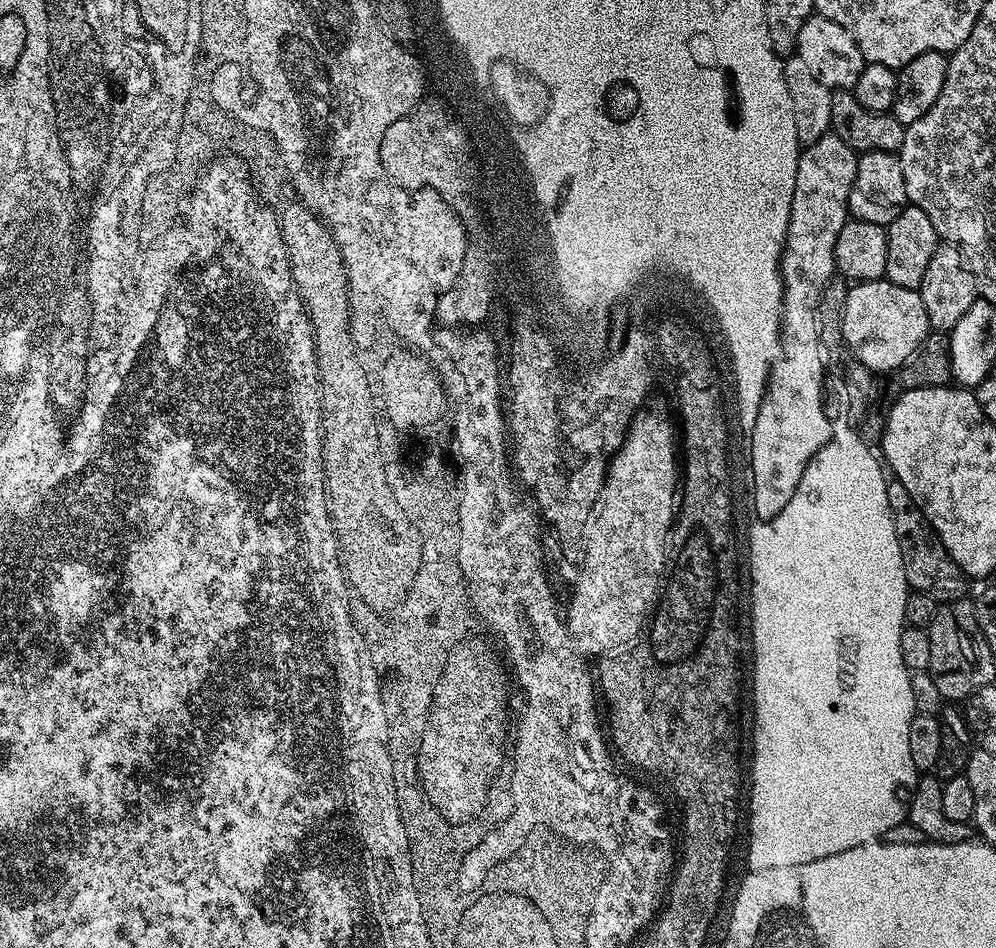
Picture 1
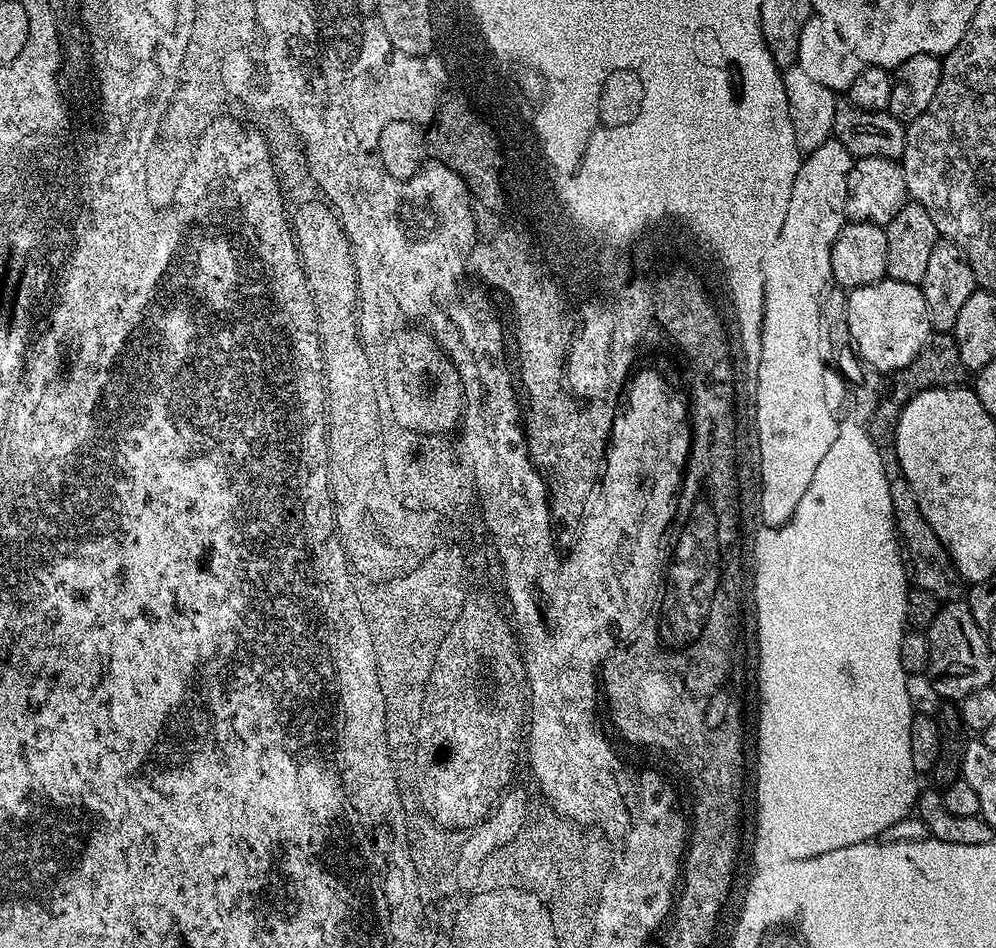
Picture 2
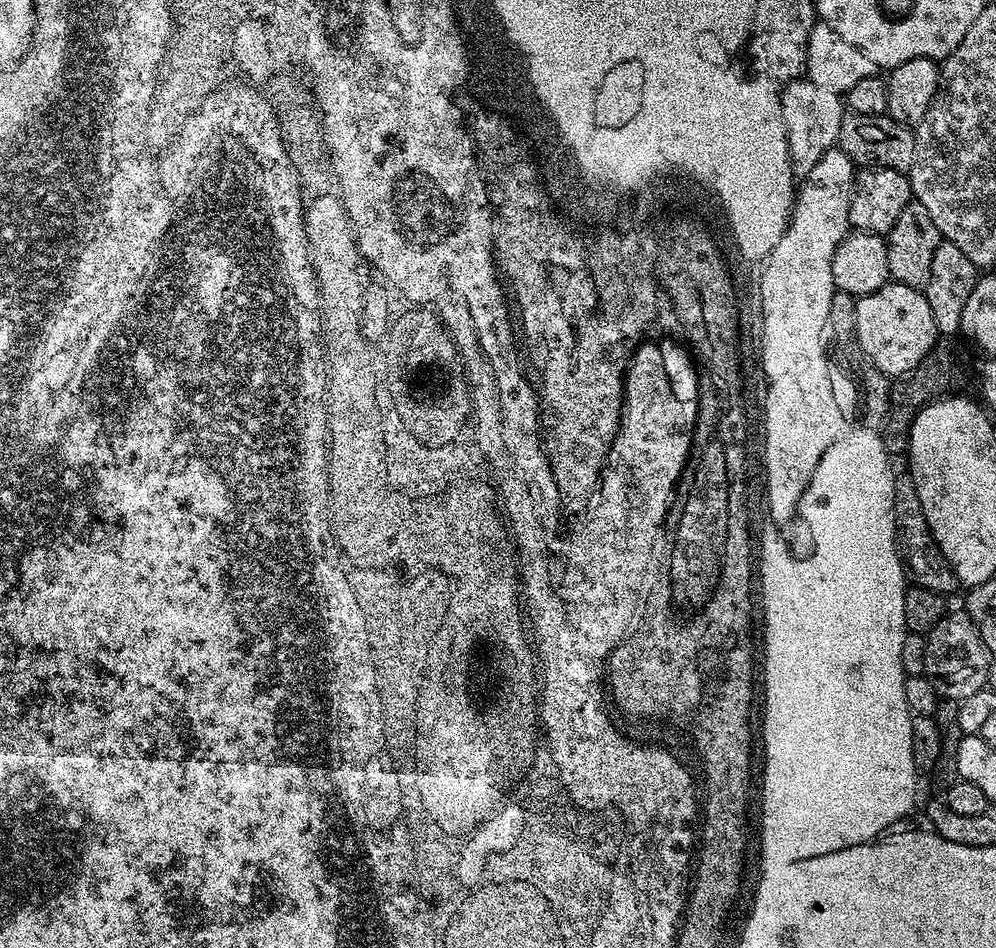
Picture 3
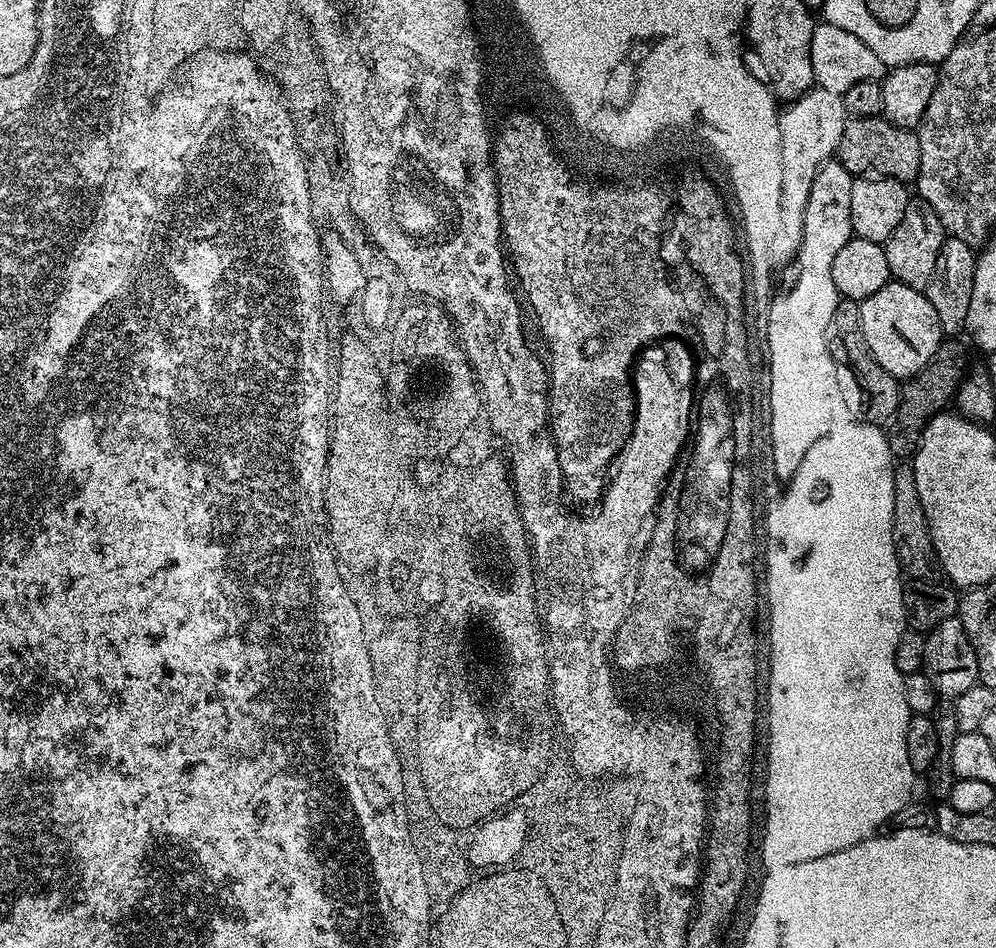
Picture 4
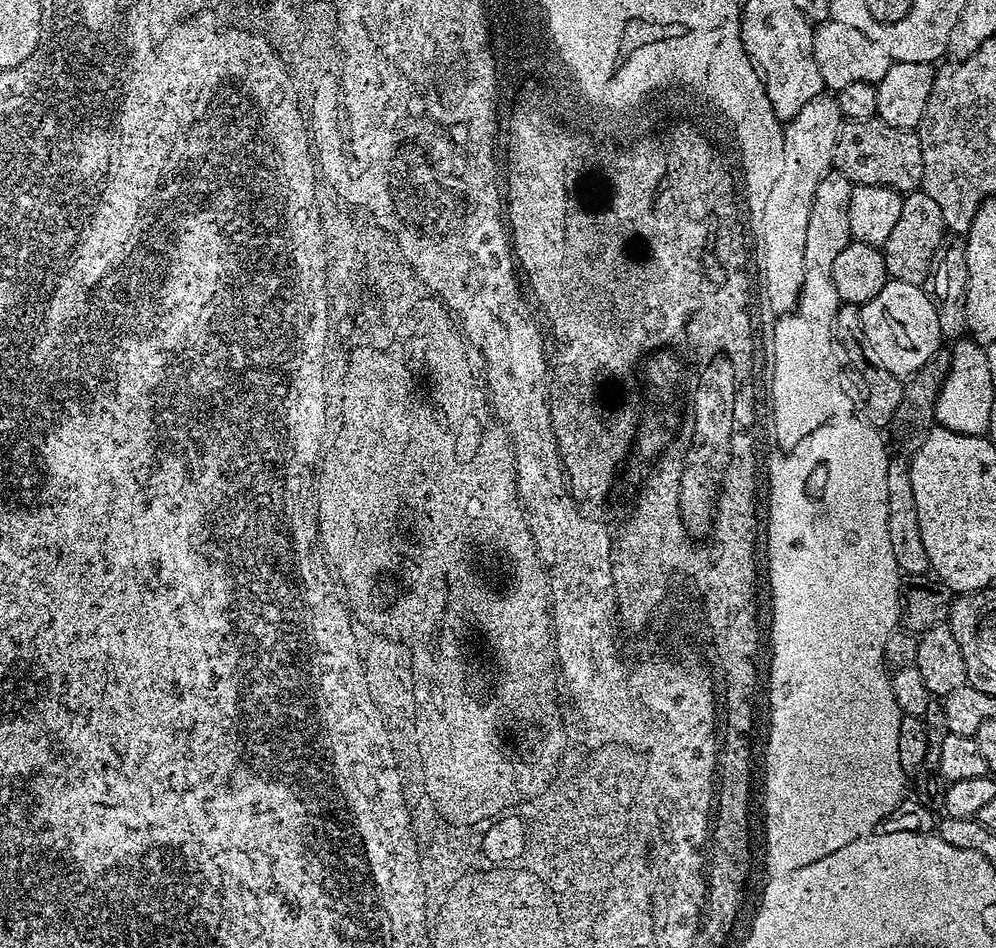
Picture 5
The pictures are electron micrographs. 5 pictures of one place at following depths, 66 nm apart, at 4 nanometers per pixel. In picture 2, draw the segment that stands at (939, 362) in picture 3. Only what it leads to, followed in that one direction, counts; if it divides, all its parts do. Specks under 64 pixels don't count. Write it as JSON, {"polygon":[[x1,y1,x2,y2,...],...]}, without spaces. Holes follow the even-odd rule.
{"polygon":[[936,334,928,341,928,344,921,350,909,365,902,366,896,372,891,373,889,382,883,389,880,397,880,410,878,420,882,423,871,429,870,435,874,446,880,451,880,457,885,462,891,461,896,454,896,423,900,417,900,411,920,392,931,388,955,388,961,383,960,380,966,375,966,369,962,362,962,354,956,345,955,335]]}

